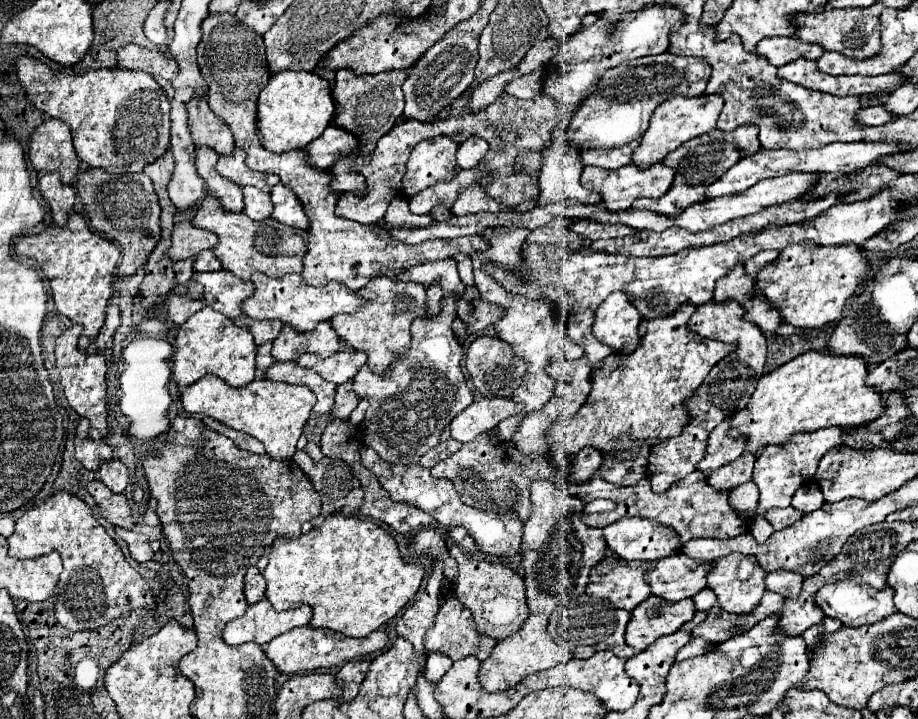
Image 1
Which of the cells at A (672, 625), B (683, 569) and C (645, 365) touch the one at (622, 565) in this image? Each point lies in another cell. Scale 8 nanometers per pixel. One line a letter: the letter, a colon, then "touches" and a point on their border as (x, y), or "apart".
A: touches (640, 603)
B: touches (646, 580)
C: apart

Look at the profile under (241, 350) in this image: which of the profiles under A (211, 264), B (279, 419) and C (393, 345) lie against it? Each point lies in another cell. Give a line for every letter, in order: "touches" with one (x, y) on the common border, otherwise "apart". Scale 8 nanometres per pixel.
A: apart
B: touches (221, 379)
C: apart

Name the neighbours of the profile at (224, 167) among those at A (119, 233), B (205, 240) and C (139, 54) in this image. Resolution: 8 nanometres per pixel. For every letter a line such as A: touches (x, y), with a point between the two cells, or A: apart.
A: apart
B: apart
C: apart

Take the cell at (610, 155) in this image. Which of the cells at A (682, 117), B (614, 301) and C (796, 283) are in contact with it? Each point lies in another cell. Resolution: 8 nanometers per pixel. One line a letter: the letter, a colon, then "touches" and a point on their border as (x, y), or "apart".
A: touches (634, 151)
B: apart
C: apart

